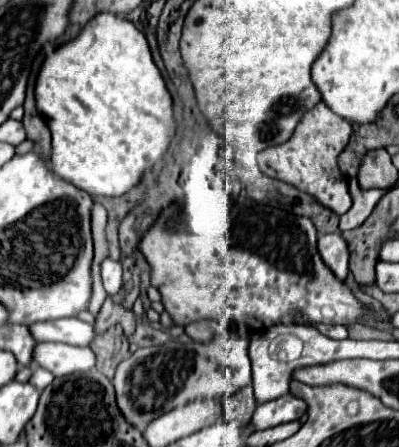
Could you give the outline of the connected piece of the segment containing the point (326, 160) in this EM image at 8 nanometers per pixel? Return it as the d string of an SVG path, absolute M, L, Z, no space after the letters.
M318 103L316 109L308 111L300 125L296 127L292 139L286 145L264 149L258 155L258 165L268 177L276 177L298 187L304 193L316 197L322 205L332 211L346 213L352 207L352 195L348 189L348 179L338 169L338 155L346 149L352 135L352 125L332 113L324 103Z

